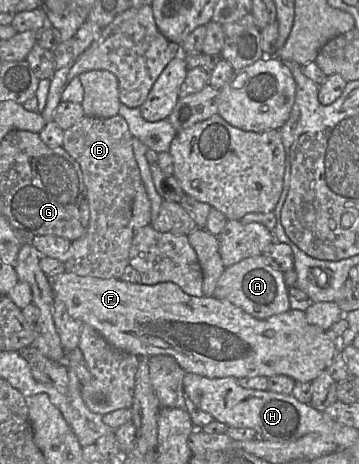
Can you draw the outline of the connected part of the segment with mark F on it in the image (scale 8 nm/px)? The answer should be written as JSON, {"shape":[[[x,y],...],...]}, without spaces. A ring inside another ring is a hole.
{"shape":[[[66,271],[50,279],[54,295],[64,302],[68,314],[73,319],[93,327],[115,348],[140,358],[169,355],[185,372],[207,378],[242,379],[256,376],[269,378],[285,375],[296,382],[312,382],[321,372],[327,370],[335,354],[341,349],[340,341],[333,340],[327,334],[327,330],[310,324],[306,313],[300,310],[290,309],[285,313],[260,320],[227,300],[213,296],[190,296],[172,282],[144,285],[121,279],[83,277]]]}

